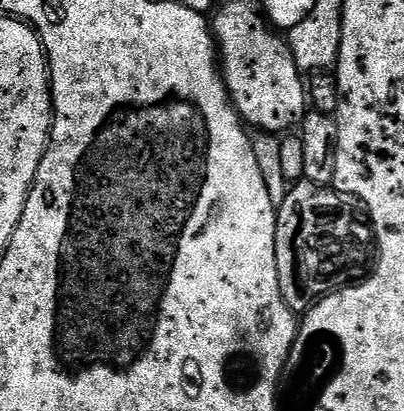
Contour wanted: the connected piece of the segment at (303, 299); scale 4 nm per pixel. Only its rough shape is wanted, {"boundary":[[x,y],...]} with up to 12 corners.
{"boundary":[[303,179],[277,206],[282,298],[305,315],[363,280],[376,234]]}

